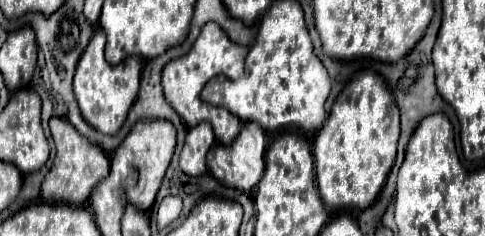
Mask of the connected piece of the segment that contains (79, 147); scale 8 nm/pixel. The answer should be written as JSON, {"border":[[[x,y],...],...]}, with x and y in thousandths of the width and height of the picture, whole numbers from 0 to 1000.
{"border":[[[109,496],[101,513],[101,538],[105,538],[113,623],[118,623],[118,657],[113,657],[105,725],[89,758],[85,835],[93,852],[134,852],[134,860],[167,869],[179,852],[192,784],[200,784],[212,750],[221,750],[225,665],[216,665],[216,640],[204,614],[188,606],[179,581],[171,581],[142,513],[126,496]]]}

